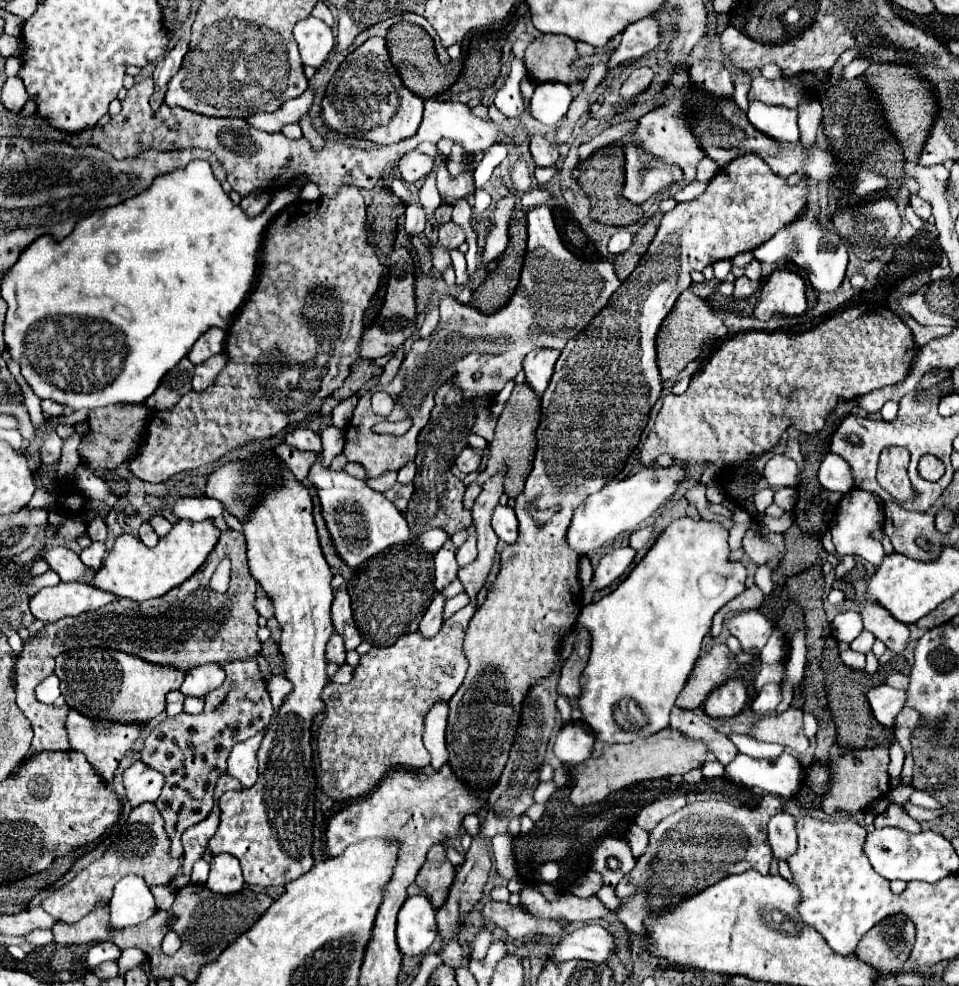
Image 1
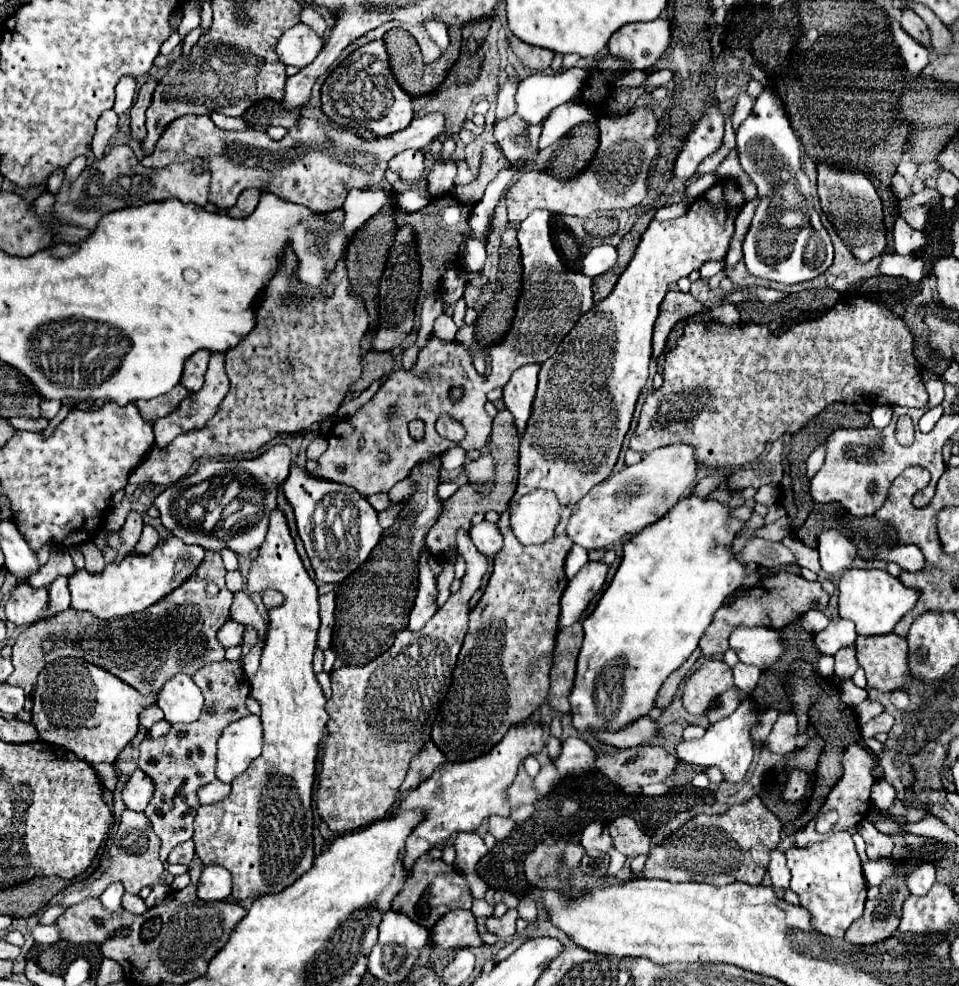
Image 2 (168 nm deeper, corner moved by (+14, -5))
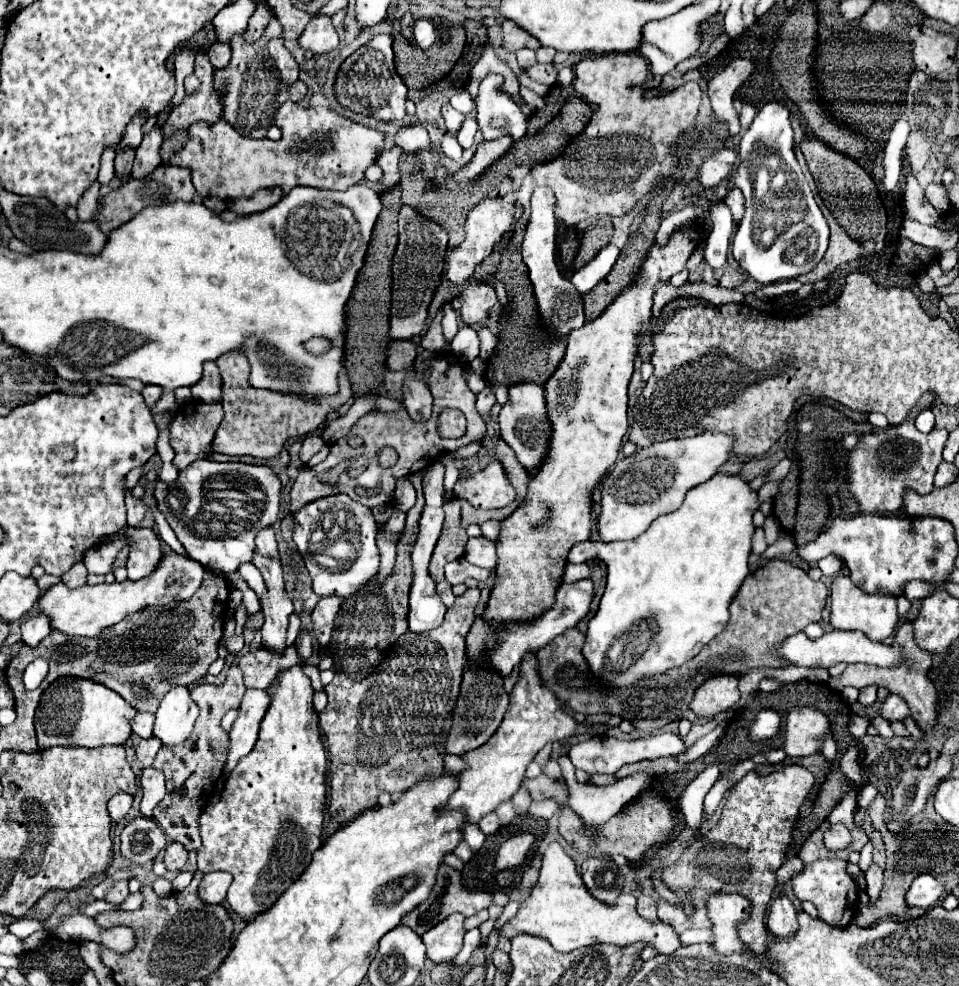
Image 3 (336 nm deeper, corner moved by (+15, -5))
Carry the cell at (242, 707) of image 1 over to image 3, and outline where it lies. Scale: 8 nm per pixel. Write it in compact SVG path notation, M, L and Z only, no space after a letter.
M232 666L228 670L226 682L220 686L216 684L190 686L190 696L200 708L200 714L194 724L194 732L178 746L160 748L154 760L154 766L166 774L166 796L154 810L154 820L172 840L184 844L186 850L200 848L198 818L200 812L204 810L204 804L208 804L208 800L212 798L214 786L224 772L224 760L228 756L228 732L222 730L220 720L230 708L240 706L244 692L246 692L244 676L238 666Z

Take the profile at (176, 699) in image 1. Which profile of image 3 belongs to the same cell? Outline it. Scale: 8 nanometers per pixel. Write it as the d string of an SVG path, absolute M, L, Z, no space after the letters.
M138 712L132 720L130 720L132 732L138 734L140 738L150 738L152 736L152 726L154 726L154 714L146 714L146 712Z

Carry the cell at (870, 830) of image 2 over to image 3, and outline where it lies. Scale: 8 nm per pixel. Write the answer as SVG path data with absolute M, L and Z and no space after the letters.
M872 864L868 874L866 874L866 882L868 882L866 894L868 894L870 902L876 902L880 898L880 890L882 890L882 868Z

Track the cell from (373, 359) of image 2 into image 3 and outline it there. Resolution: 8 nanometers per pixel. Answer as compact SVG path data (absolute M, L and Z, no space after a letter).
M394 340L390 342L388 352L388 368L394 370L408 370L416 358L416 344L412 340Z

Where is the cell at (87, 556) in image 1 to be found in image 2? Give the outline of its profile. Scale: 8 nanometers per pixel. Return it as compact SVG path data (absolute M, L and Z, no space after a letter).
M59 576L53 580L51 588L49 588L49 610L45 612L45 618L55 616L59 612L63 612L65 608L69 608L69 576Z

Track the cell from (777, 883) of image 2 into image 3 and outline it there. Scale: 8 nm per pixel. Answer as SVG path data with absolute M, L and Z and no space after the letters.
M786 896L774 898L774 902L770 904L770 912L768 912L766 920L768 920L768 930L776 938L786 940L786 938L792 938L796 934L796 928L798 928L796 908L792 906L792 902Z

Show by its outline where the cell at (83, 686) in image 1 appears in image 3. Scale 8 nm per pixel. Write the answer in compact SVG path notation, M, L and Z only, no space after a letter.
M60 678L42 694L36 710L38 750L54 746L98 748L106 744L124 744L132 734L128 720L134 714L136 710L124 702L122 696L102 684L82 678Z

